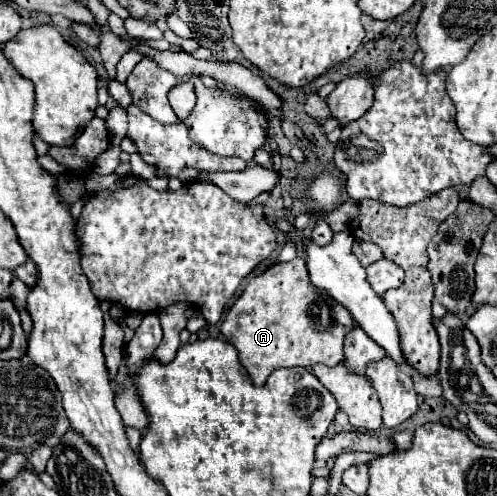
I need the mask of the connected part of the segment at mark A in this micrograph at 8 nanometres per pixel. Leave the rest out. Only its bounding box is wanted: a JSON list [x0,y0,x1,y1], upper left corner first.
[221,257,353,385]

